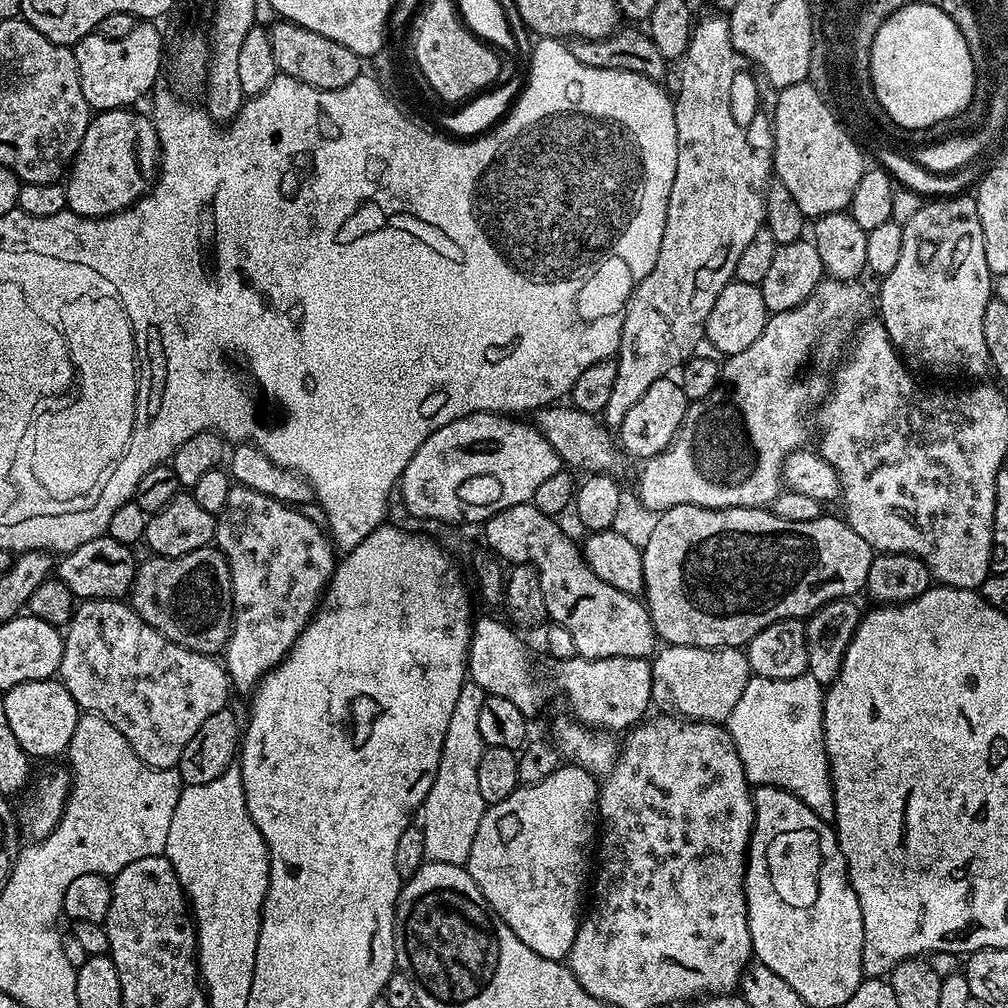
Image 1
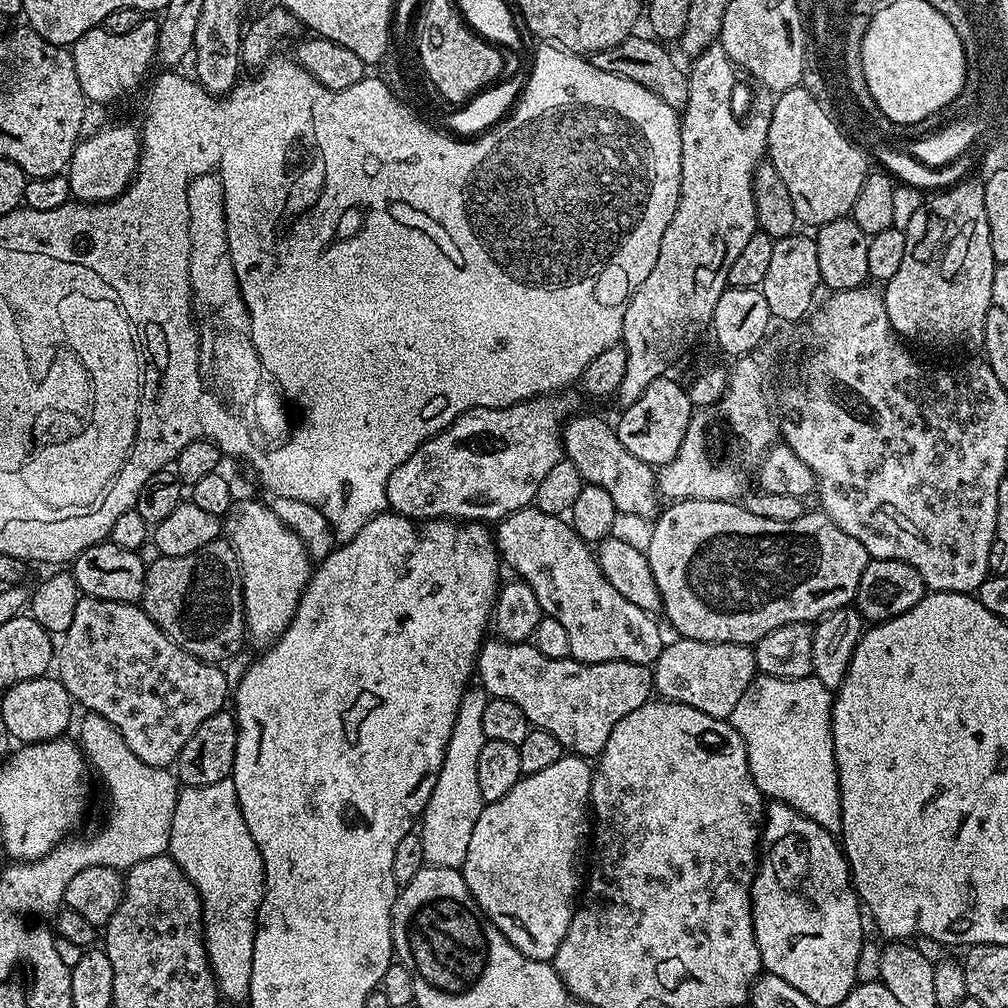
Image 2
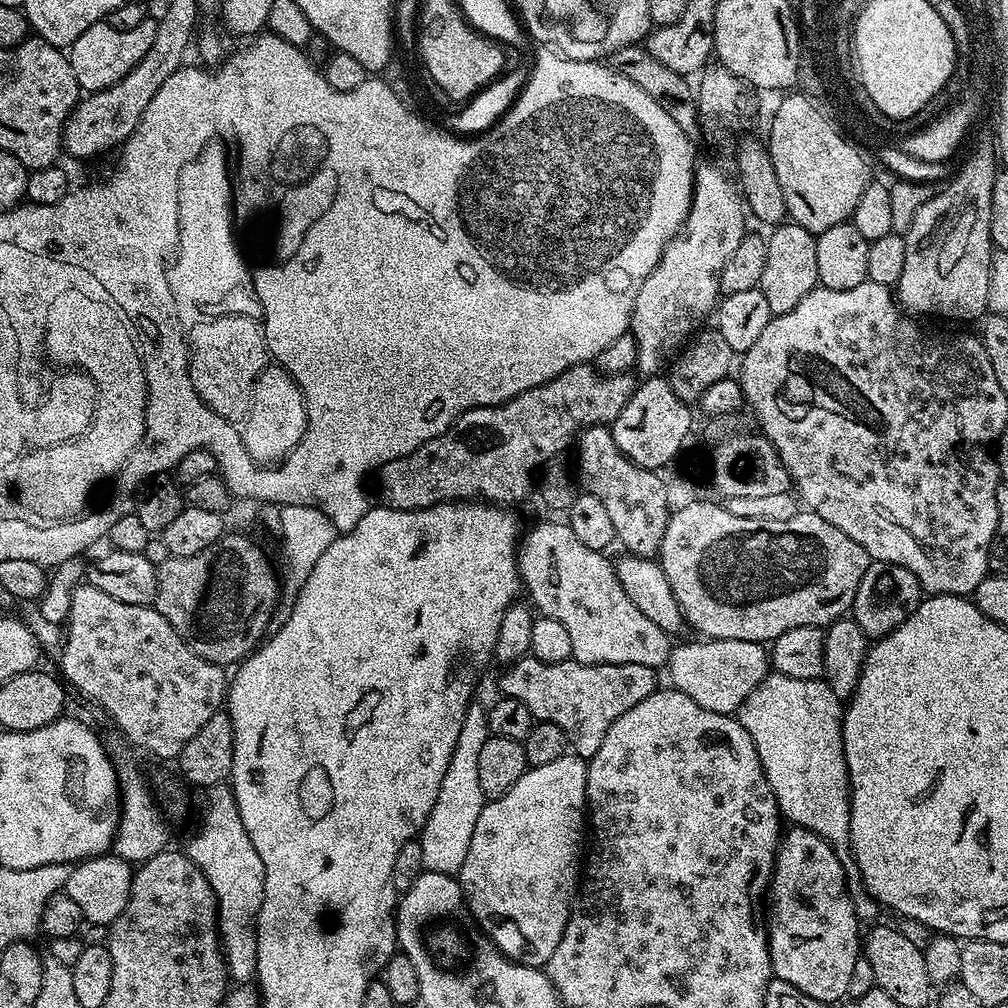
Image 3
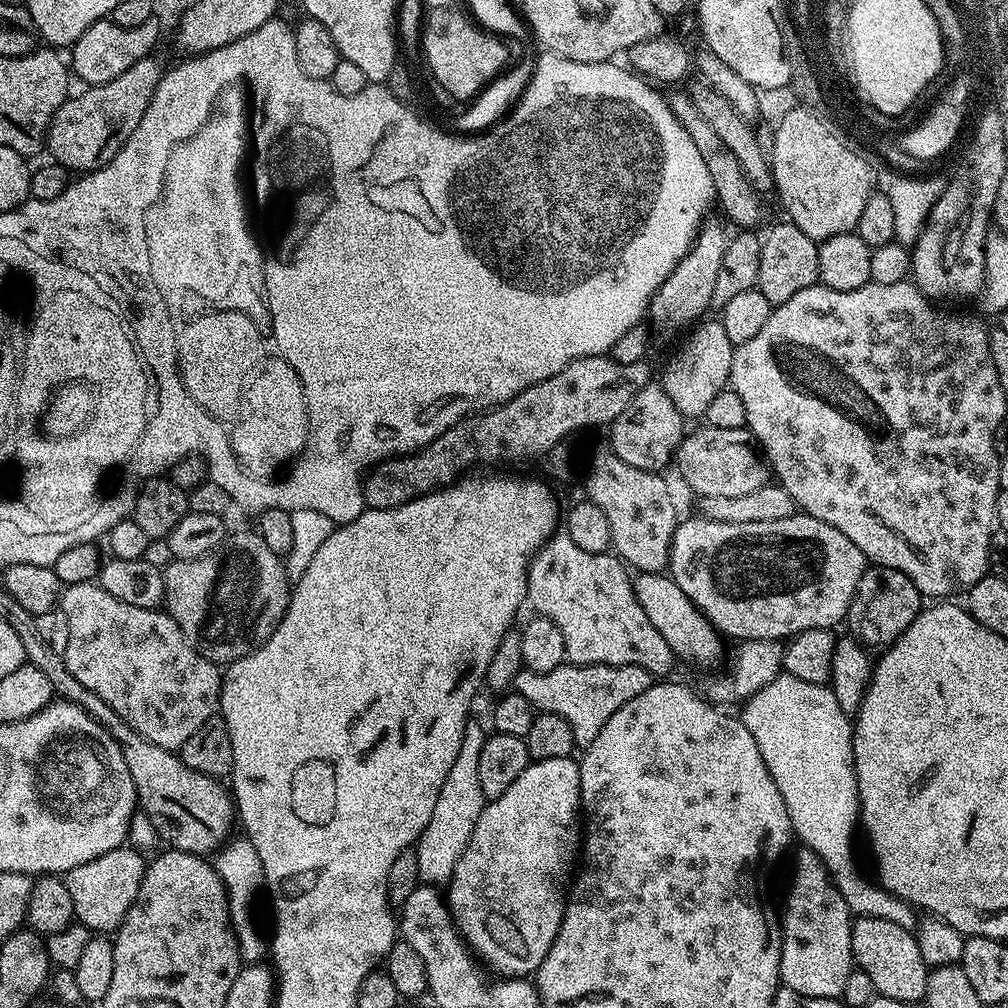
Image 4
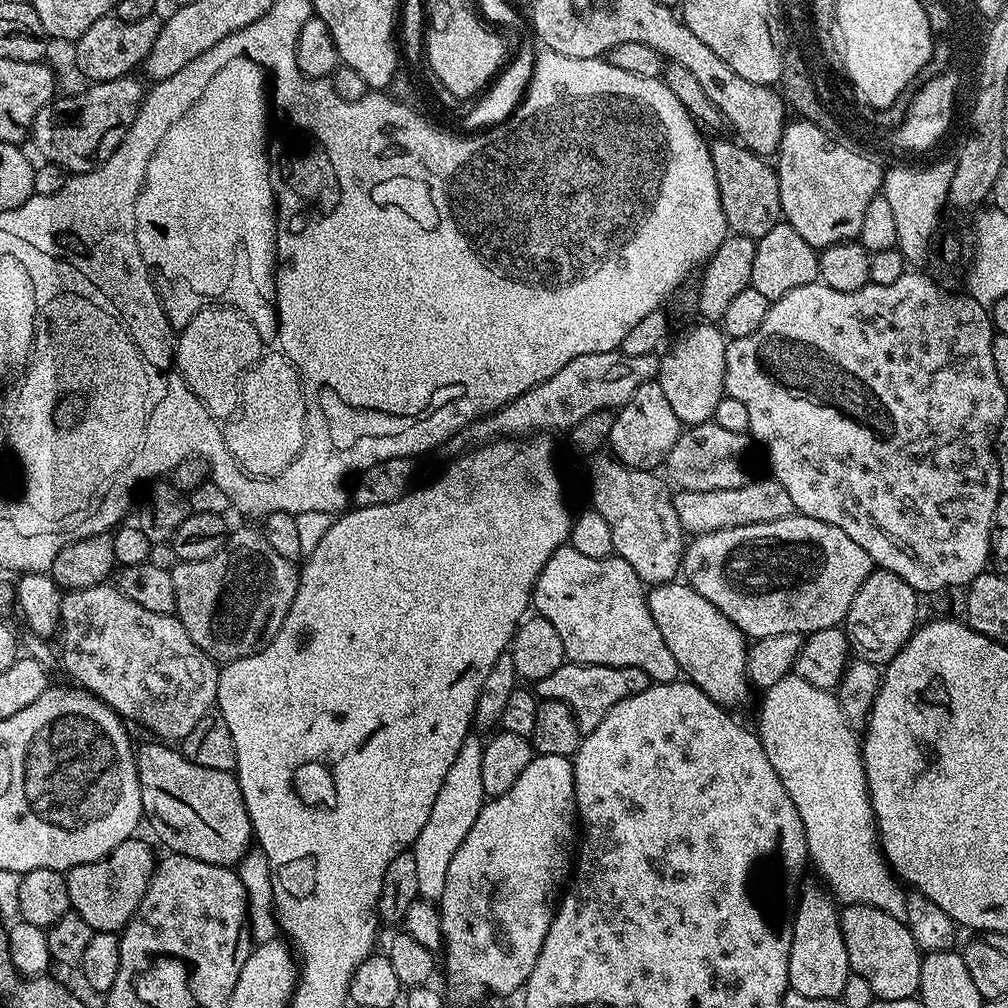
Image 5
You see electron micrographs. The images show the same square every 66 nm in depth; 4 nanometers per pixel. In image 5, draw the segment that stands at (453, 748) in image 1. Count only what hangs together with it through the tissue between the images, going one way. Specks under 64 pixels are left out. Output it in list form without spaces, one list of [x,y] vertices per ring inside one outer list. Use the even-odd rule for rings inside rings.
[[[469,734],[464,739],[462,750],[458,750],[458,758],[446,773],[446,782],[442,782],[442,790],[438,790],[438,798],[434,798],[434,810],[430,810],[430,818],[426,818],[426,826],[418,834],[410,851],[417,867],[419,899],[429,902],[439,902],[442,890],[446,887],[446,874],[450,870],[450,861],[458,854],[458,846],[470,834],[470,826],[478,818],[486,803],[484,787],[482,786],[482,754],[484,744]]]

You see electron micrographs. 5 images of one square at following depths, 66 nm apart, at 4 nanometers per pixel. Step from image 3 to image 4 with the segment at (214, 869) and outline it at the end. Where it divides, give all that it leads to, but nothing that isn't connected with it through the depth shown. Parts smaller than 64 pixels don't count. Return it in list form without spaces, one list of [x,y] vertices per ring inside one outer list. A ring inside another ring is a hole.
[[[229,839],[215,853],[214,867],[228,892],[228,914],[232,917],[232,928],[236,931],[241,961],[250,965],[263,961],[266,956],[266,936],[265,933],[264,936],[260,933],[260,928],[256,925],[256,899],[262,896],[262,889],[265,887],[264,871],[258,858],[258,850],[254,850],[251,840],[236,839]]]

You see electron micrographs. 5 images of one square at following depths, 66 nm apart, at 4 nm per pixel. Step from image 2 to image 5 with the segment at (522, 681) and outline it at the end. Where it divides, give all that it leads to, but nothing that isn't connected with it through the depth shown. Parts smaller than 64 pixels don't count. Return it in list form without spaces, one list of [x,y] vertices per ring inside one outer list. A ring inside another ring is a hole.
[[[566,662],[561,668],[554,670],[554,674],[546,674],[546,678],[535,681],[534,692],[541,701],[557,700],[566,706],[570,706],[581,733],[587,734],[594,730],[594,726],[598,726],[598,722],[602,722],[602,718],[606,718],[606,714],[610,714],[610,710],[614,710],[614,706],[618,706],[618,702],[622,702],[622,698],[642,694],[642,690],[646,690],[649,683],[647,674],[634,666],[602,666],[601,664],[573,664]]]

